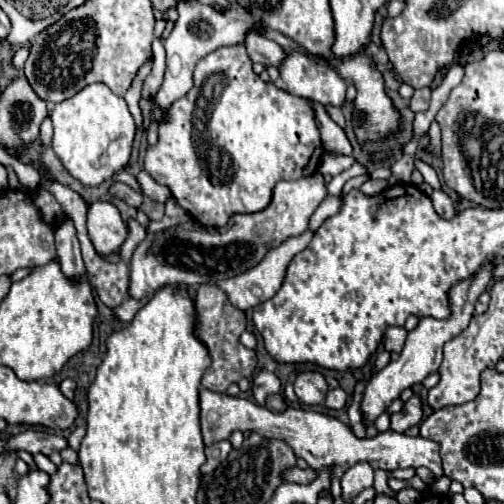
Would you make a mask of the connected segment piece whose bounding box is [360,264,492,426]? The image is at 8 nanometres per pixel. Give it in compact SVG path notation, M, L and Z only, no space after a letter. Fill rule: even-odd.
M486 264L476 276L472 276L472 280L464 280L460 284L456 284L456 288L452 288L452 292L448 294L448 300L452 304L452 316L448 320L436 320L436 318L422 318L418 328L414 328L412 332L408 332L404 350L400 352L400 358L390 362L386 368L382 368L380 372L376 372L370 382L364 388L362 394L362 404L360 404L360 414L362 414L362 424L370 426L374 424L374 420L386 412L386 408L392 404L392 400L396 400L404 390L420 384L428 374L434 374L440 368L442 362L442 346L444 342L456 338L464 328L468 328L470 318L474 314L474 304L478 300L478 296L486 290L488 282L492 278L492 266Z

